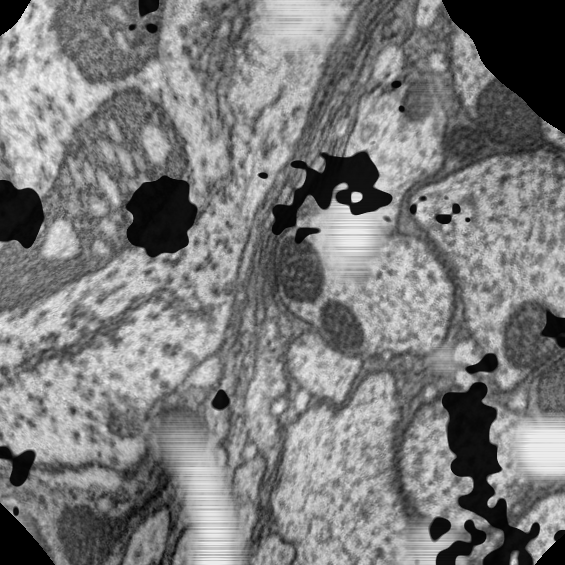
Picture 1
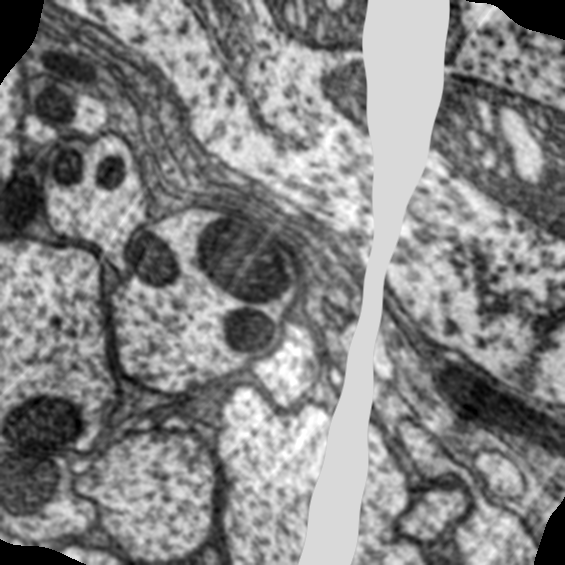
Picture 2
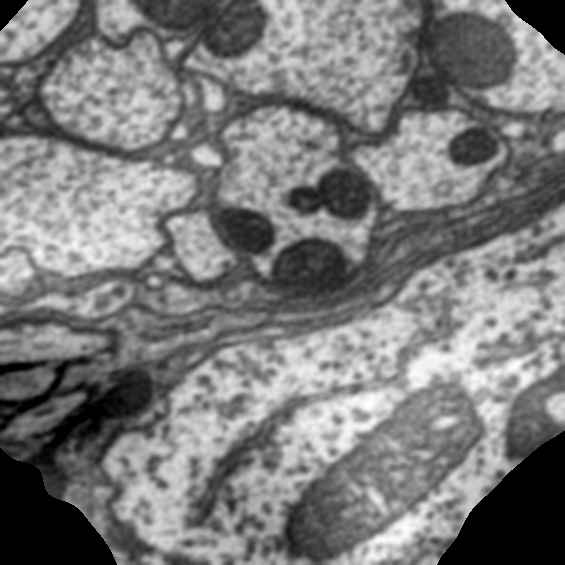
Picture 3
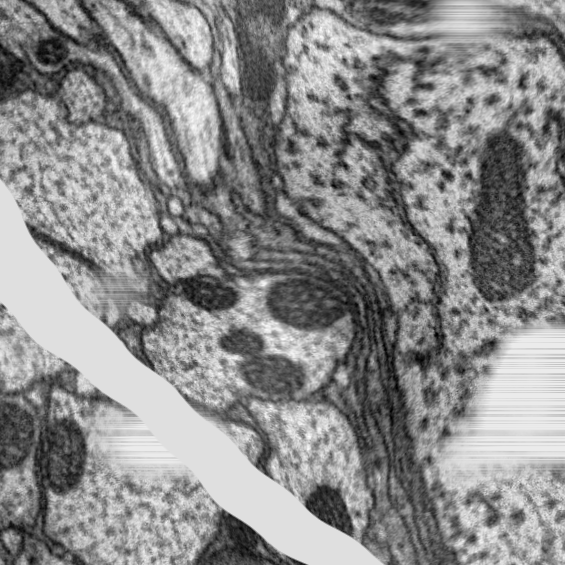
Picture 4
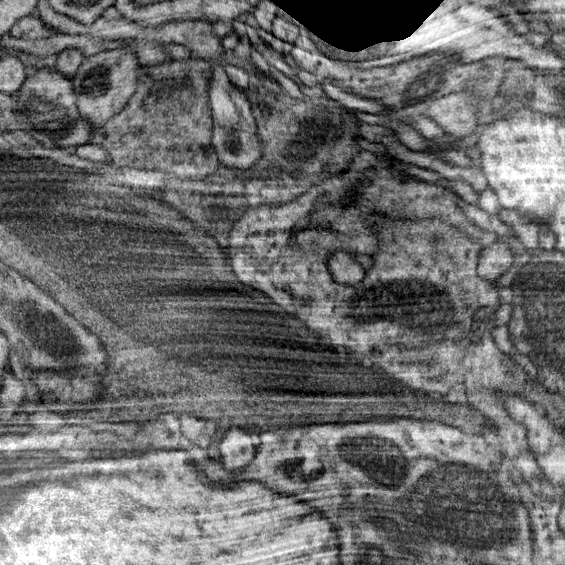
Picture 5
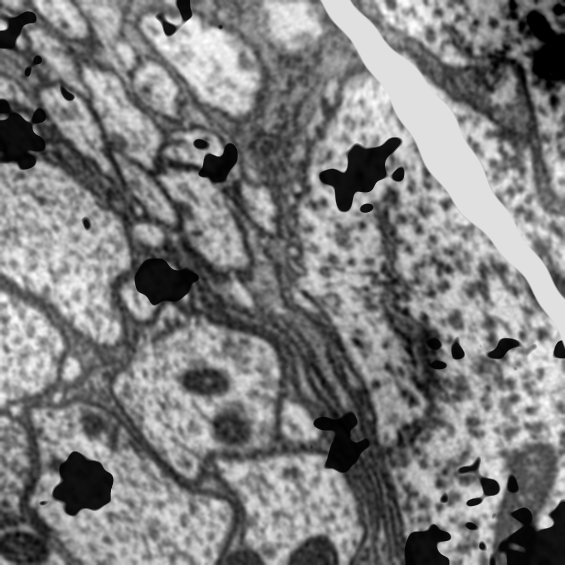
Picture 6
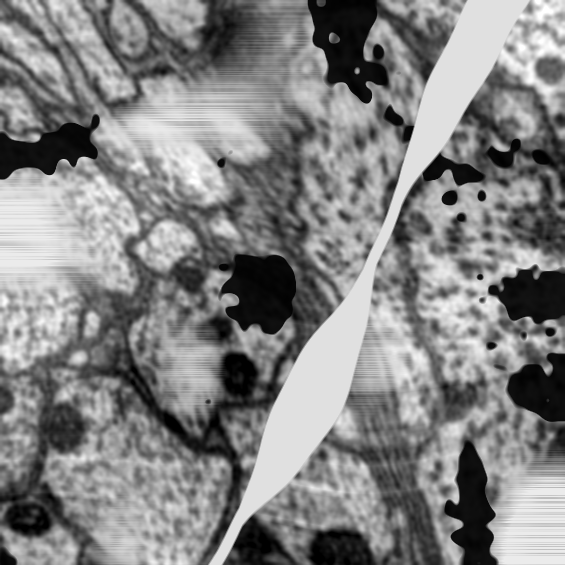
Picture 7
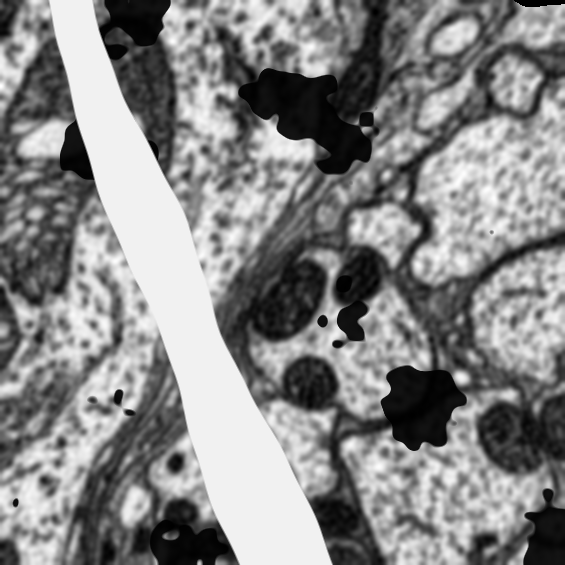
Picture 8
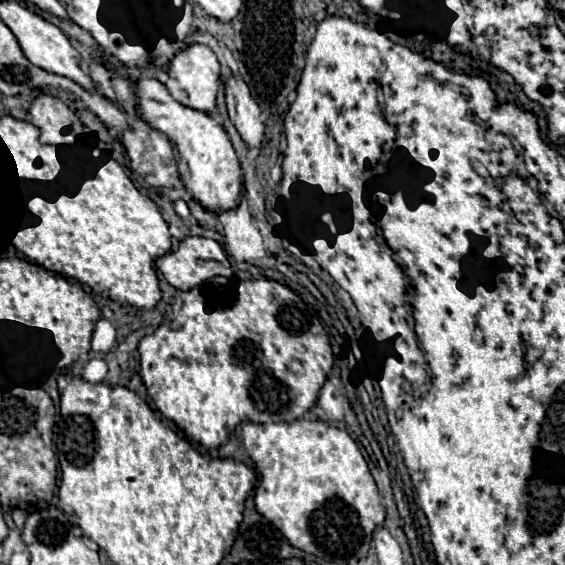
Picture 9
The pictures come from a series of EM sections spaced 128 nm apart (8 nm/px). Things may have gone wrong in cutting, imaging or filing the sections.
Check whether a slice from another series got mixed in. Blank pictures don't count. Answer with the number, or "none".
5

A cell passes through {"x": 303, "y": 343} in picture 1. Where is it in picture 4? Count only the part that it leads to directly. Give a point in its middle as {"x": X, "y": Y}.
{"x": 186, "y": 257}

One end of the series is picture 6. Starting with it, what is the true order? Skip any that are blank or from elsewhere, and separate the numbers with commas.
6, 7, 9, 4, 3, 1, 8, 2

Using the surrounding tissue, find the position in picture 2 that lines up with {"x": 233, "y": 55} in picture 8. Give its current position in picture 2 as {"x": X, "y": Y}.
{"x": 555, "y": 298}

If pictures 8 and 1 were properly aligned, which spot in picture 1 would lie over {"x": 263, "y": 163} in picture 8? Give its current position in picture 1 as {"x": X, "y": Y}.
{"x": 167, "y": 318}

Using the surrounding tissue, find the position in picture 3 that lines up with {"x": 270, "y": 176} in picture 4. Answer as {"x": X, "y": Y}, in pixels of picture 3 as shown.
{"x": 201, "y": 353}

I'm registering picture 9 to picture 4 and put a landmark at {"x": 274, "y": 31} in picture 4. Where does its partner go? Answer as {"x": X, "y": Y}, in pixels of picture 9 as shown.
{"x": 283, "y": 35}

